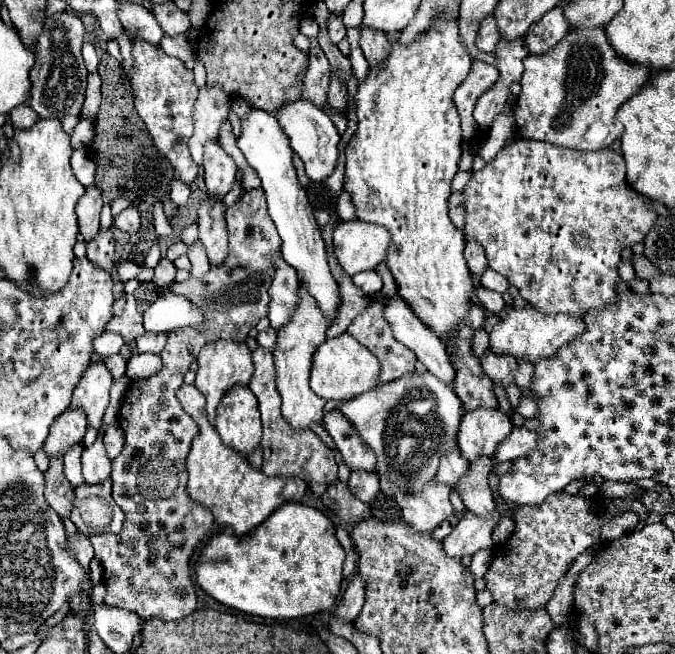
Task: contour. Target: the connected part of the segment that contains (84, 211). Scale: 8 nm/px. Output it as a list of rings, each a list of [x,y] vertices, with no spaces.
[[[88,186],[86,194],[76,204],[78,226],[84,240],[92,238],[100,228],[100,210],[102,210],[102,190],[96,186]]]

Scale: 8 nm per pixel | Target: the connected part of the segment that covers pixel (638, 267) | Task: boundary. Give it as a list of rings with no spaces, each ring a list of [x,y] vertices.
[[[634,254],[632,266],[636,270],[636,276],[644,278],[644,280],[650,280],[650,278],[654,278],[654,274],[658,274],[658,268],[644,254]]]

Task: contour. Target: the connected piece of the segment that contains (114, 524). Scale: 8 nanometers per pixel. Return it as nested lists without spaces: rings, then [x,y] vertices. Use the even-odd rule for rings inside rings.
[[[104,480],[102,484],[82,484],[74,490],[74,504],[70,512],[70,520],[76,528],[94,536],[100,532],[118,534],[122,530],[124,514],[112,500],[112,480]]]

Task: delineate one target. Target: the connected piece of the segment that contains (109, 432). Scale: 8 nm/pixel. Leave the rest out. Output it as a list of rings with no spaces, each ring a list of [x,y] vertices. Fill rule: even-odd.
[[[114,422],[106,428],[106,434],[104,434],[104,446],[106,446],[106,454],[110,456],[110,460],[114,460],[122,452],[122,444],[124,444],[122,428]]]

